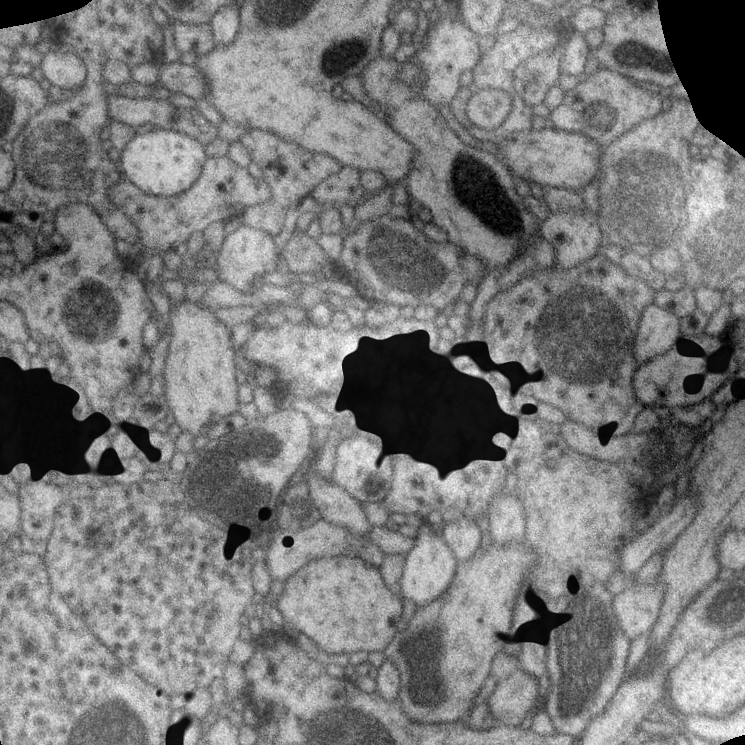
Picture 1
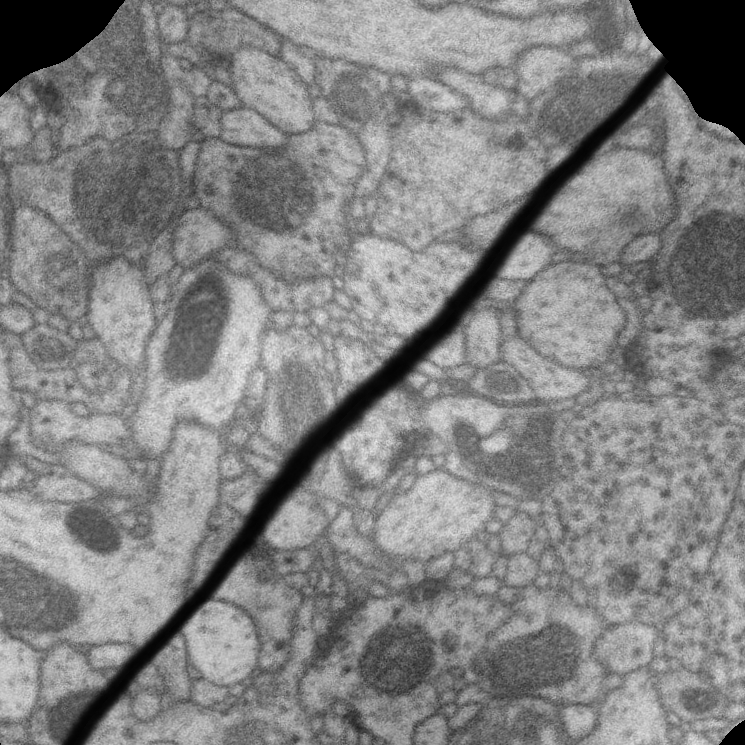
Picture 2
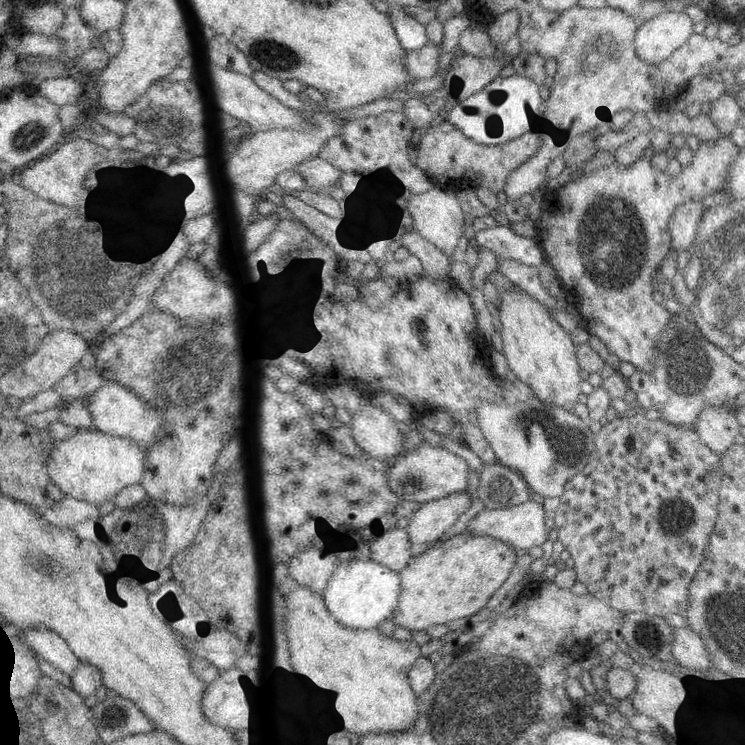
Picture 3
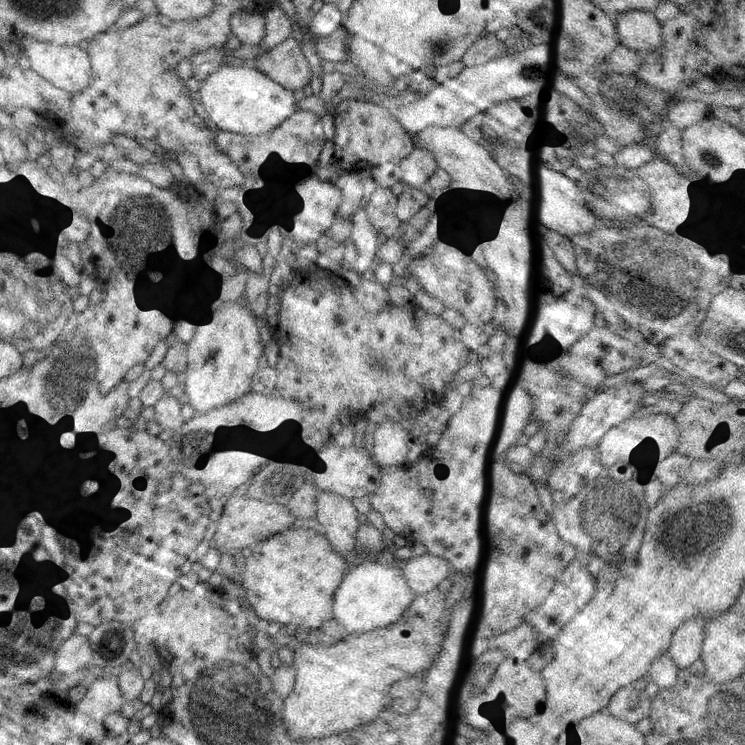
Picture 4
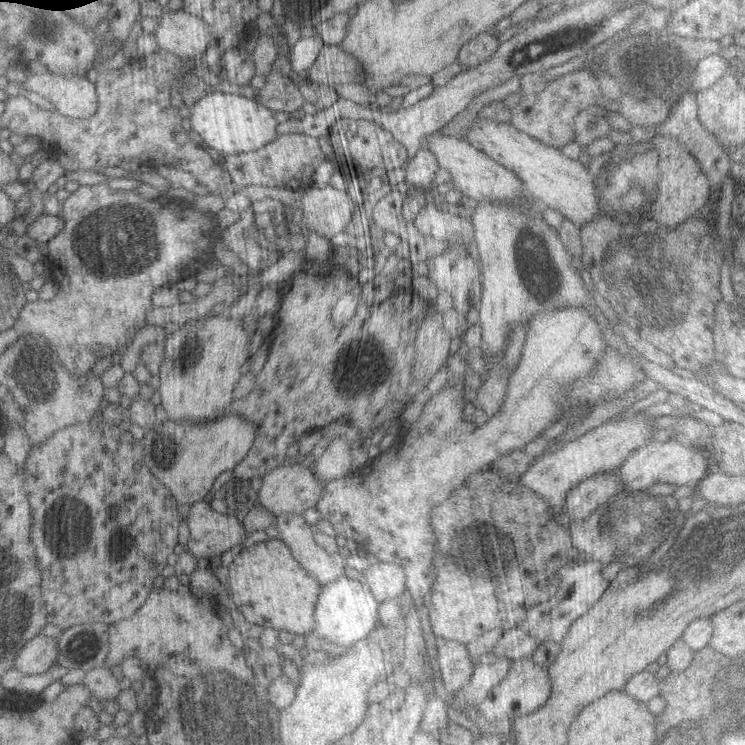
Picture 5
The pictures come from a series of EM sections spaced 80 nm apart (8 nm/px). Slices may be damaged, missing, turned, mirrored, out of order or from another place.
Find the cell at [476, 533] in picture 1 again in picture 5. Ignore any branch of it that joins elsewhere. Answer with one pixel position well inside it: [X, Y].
[384, 580]

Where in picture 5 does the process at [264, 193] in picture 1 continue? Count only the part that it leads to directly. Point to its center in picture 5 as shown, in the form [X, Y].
[287, 163]

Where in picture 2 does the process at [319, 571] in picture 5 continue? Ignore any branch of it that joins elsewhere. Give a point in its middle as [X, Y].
[481, 348]

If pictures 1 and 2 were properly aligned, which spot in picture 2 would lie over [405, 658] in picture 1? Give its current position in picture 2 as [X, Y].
[603, 244]

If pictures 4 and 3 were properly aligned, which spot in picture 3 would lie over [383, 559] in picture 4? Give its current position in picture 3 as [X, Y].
[364, 559]

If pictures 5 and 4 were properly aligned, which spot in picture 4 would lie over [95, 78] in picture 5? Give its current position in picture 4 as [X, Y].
[87, 46]

